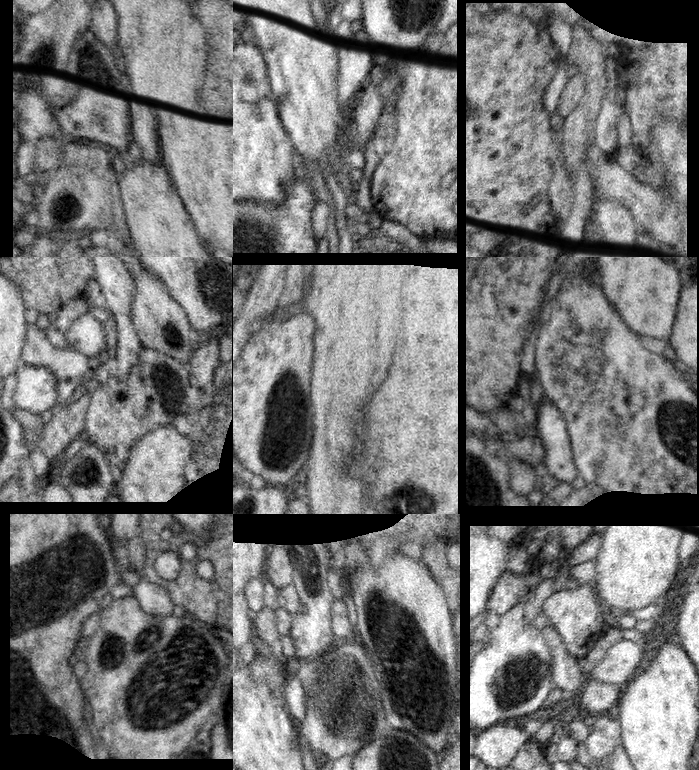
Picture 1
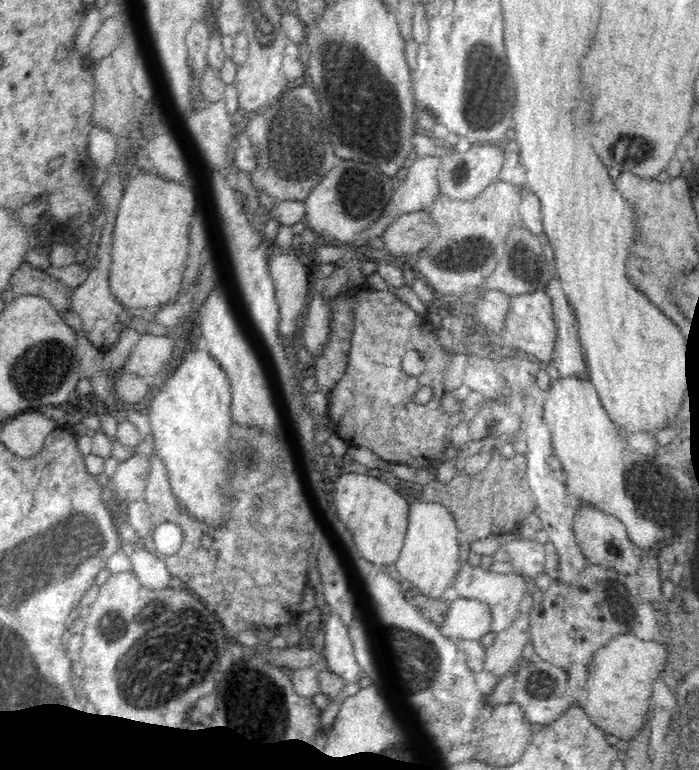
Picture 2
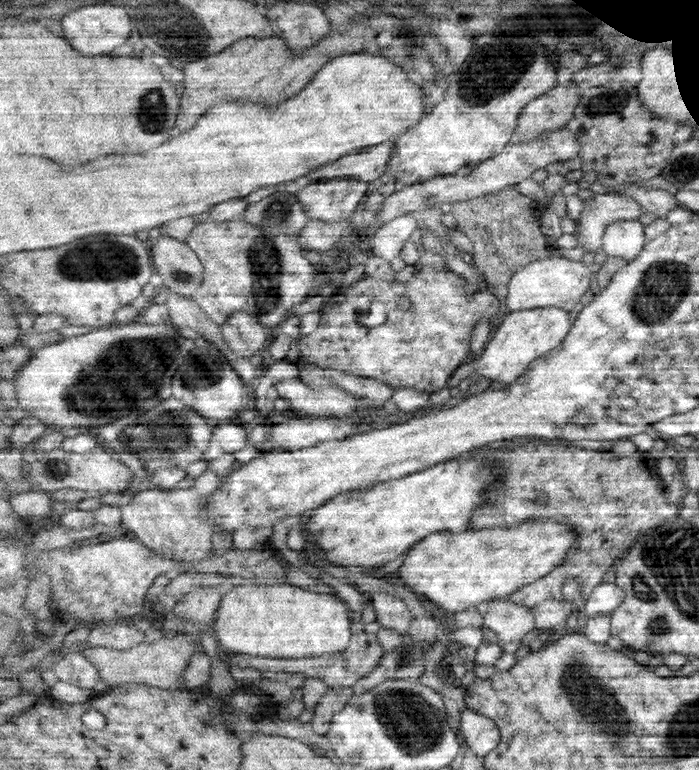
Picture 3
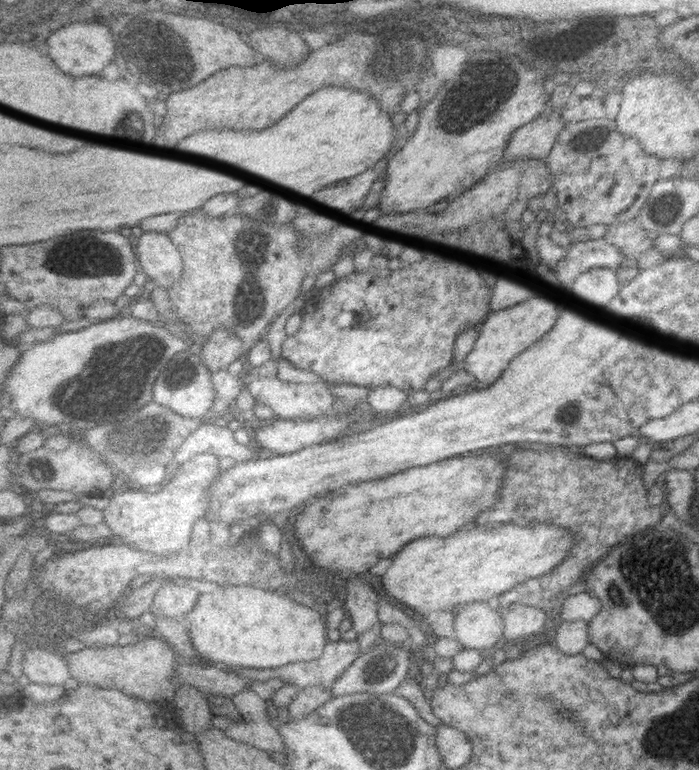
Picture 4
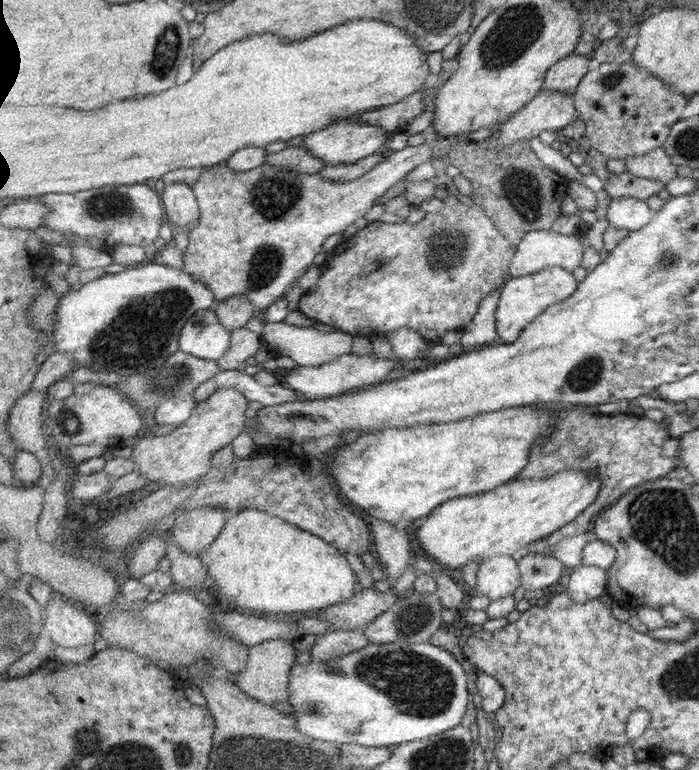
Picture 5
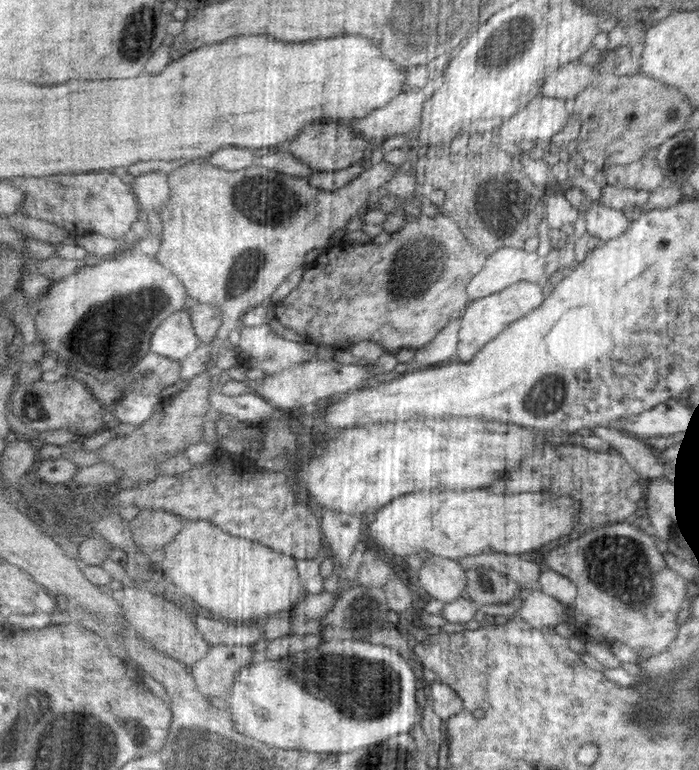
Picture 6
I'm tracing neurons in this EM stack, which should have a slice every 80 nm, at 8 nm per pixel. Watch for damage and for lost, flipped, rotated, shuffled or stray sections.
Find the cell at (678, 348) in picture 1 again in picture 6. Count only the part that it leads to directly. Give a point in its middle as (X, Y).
(507, 266)

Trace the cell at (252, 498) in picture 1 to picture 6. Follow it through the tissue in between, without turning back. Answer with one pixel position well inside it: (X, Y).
(154, 193)

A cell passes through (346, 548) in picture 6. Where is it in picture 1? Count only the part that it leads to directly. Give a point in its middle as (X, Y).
(615, 668)

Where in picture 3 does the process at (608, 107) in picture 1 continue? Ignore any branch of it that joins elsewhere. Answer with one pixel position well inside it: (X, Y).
(117, 636)

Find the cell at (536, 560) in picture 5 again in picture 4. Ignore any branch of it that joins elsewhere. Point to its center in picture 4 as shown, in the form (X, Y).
(521, 621)

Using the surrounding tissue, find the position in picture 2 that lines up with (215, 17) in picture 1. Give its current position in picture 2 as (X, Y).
(629, 191)

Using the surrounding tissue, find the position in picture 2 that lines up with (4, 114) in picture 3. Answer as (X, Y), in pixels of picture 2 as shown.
(643, 0)

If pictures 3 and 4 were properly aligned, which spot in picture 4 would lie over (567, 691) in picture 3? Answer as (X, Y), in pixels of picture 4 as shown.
(539, 704)

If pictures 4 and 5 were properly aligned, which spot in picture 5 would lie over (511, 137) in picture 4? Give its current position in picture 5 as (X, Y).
(541, 78)

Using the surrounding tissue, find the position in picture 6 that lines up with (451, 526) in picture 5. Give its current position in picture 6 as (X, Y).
(398, 523)

